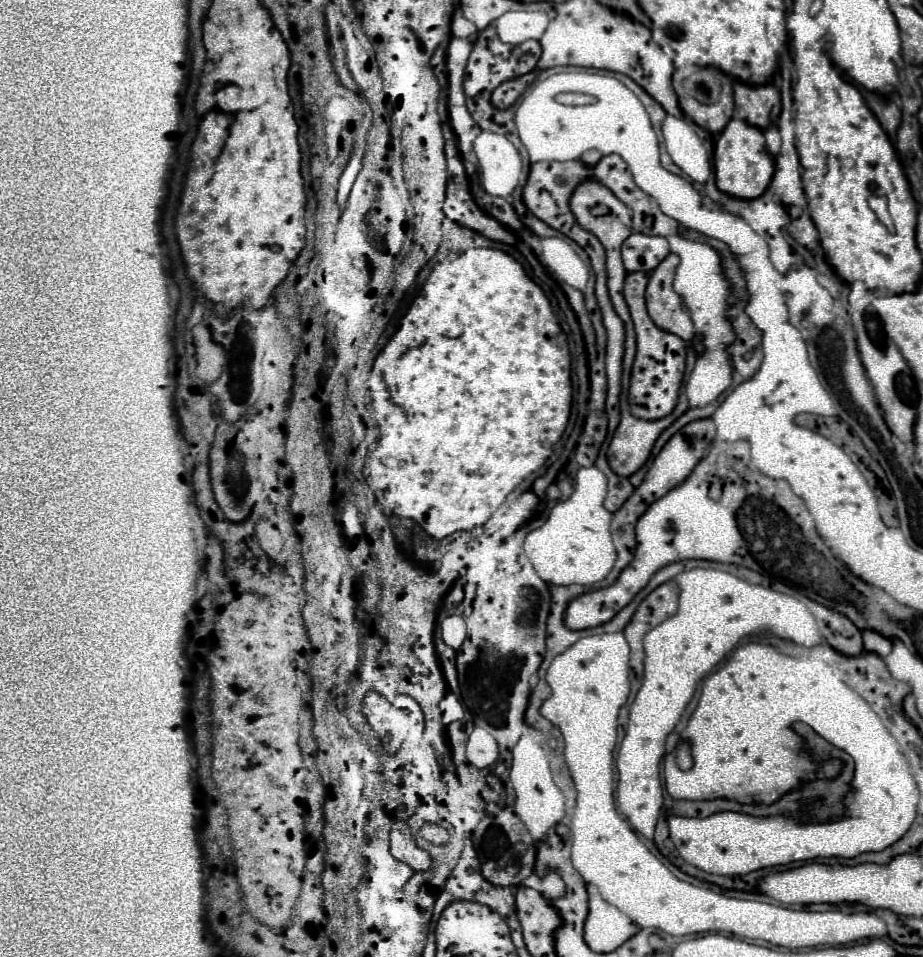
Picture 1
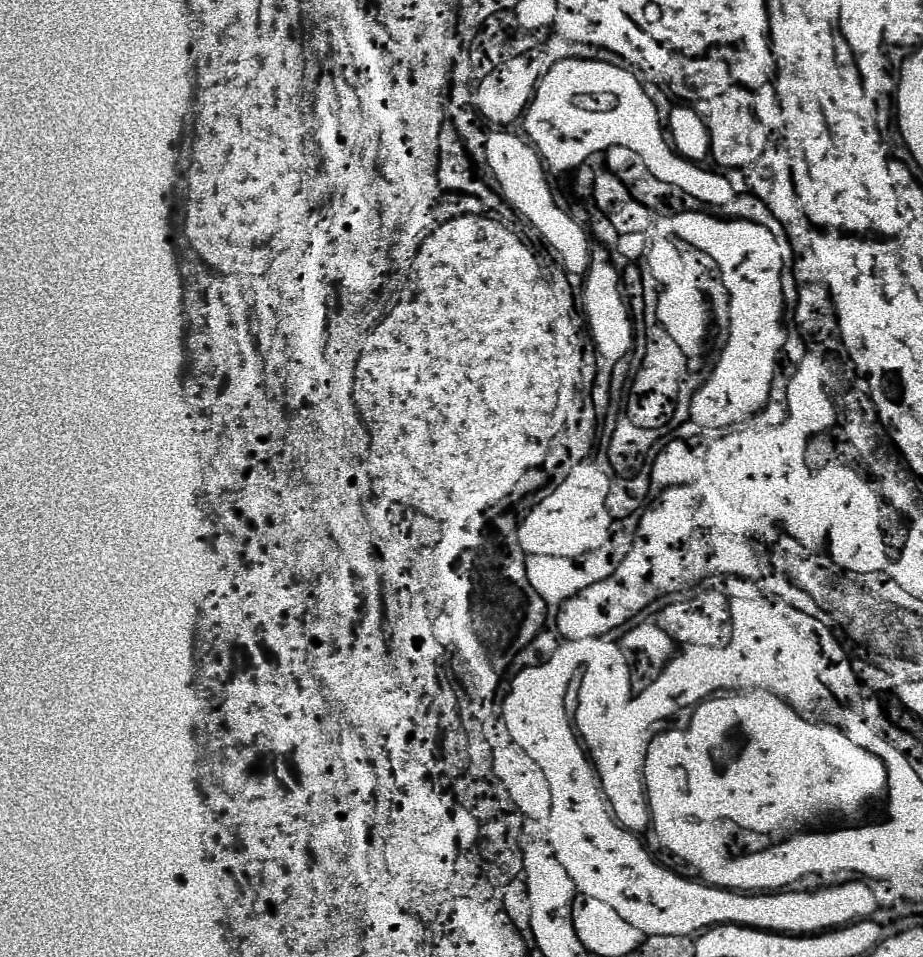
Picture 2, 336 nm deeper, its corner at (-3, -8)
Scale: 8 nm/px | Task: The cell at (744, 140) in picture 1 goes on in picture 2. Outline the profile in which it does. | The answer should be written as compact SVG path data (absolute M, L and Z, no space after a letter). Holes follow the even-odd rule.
M730 86L724 94L710 100L710 106L712 112L708 116L708 128L714 160L726 168L744 168L746 164L752 164L766 150L768 144L766 128L756 120L754 114L754 94L744 88Z

